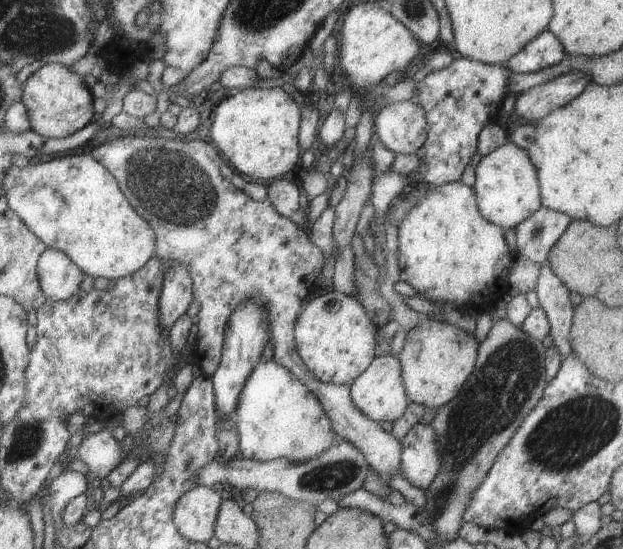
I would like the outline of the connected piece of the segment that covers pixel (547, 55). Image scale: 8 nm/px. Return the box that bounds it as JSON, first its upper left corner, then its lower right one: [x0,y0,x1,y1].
[504,30,566,73]

